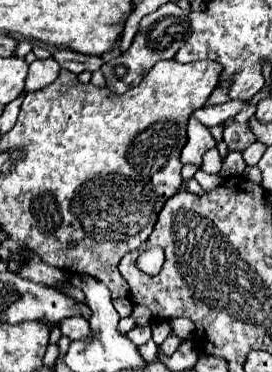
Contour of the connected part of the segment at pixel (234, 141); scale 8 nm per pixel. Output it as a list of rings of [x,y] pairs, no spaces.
[[[235,123],[235,125],[225,127],[223,141],[227,143],[229,151],[245,151],[255,141],[255,137],[253,137],[253,133],[245,125]]]

